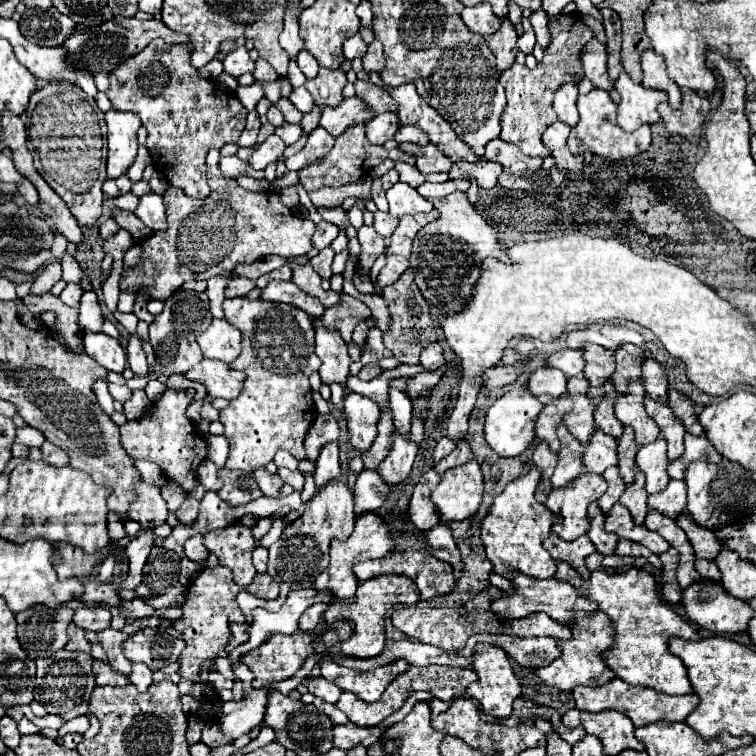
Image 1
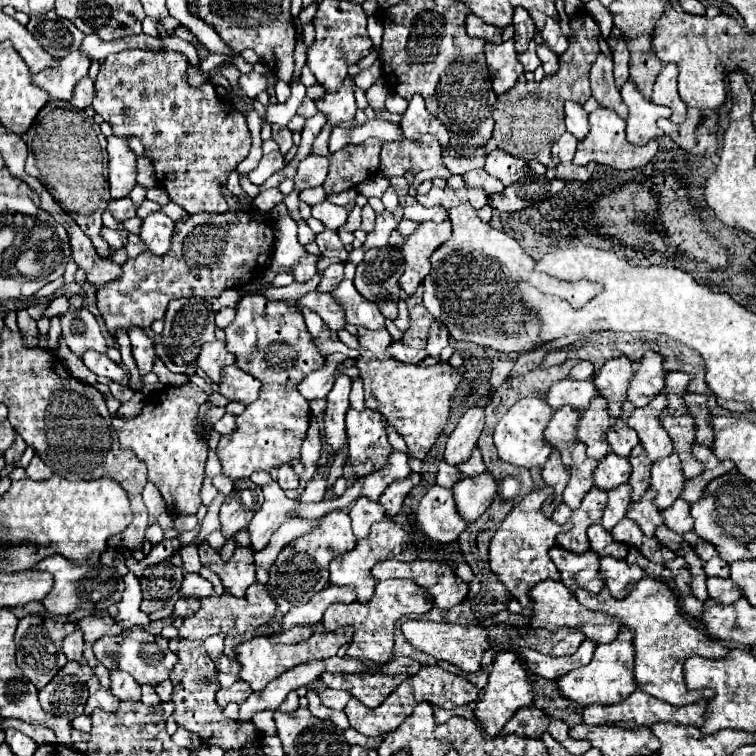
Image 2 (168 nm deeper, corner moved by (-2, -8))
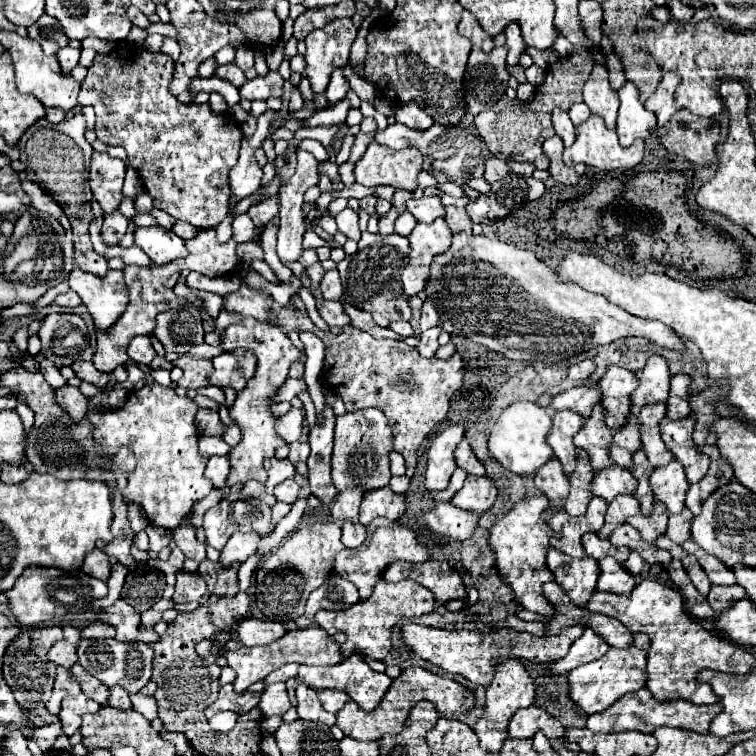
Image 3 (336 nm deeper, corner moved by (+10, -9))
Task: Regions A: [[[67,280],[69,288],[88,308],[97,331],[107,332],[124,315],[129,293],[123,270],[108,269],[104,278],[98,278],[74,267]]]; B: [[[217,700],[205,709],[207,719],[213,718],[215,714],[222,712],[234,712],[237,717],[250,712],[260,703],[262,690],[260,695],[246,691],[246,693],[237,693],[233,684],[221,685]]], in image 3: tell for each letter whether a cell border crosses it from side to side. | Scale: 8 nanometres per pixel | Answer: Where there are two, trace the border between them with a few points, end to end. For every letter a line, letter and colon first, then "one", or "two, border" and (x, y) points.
A: one
B: one

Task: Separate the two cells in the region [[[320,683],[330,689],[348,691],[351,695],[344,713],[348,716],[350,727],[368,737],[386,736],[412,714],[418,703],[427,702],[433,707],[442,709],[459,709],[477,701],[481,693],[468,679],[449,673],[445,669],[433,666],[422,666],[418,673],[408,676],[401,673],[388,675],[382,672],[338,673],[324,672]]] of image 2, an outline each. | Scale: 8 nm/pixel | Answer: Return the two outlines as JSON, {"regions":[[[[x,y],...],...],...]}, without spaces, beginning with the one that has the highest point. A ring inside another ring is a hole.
{"regions":[[[[422,666],[418,673],[408,676],[401,685],[383,701],[382,705],[370,709],[369,707],[365,707],[356,697],[351,696],[350,701],[348,701],[343,711],[348,716],[350,727],[356,729],[356,731],[362,733],[362,735],[367,735],[368,737],[386,736],[386,734],[400,727],[400,724],[403,723],[409,714],[412,714],[412,710],[414,710],[414,707],[416,707],[418,703],[427,702],[436,709],[459,709],[463,705],[471,705],[477,701],[479,693],[481,692],[478,687],[464,677],[449,673],[449,671],[437,666]]],[[[324,672],[320,683],[330,689],[348,691],[356,697],[365,707],[374,709],[382,705],[383,701],[408,677],[401,673],[388,675],[382,672],[366,673],[338,673]]]]}

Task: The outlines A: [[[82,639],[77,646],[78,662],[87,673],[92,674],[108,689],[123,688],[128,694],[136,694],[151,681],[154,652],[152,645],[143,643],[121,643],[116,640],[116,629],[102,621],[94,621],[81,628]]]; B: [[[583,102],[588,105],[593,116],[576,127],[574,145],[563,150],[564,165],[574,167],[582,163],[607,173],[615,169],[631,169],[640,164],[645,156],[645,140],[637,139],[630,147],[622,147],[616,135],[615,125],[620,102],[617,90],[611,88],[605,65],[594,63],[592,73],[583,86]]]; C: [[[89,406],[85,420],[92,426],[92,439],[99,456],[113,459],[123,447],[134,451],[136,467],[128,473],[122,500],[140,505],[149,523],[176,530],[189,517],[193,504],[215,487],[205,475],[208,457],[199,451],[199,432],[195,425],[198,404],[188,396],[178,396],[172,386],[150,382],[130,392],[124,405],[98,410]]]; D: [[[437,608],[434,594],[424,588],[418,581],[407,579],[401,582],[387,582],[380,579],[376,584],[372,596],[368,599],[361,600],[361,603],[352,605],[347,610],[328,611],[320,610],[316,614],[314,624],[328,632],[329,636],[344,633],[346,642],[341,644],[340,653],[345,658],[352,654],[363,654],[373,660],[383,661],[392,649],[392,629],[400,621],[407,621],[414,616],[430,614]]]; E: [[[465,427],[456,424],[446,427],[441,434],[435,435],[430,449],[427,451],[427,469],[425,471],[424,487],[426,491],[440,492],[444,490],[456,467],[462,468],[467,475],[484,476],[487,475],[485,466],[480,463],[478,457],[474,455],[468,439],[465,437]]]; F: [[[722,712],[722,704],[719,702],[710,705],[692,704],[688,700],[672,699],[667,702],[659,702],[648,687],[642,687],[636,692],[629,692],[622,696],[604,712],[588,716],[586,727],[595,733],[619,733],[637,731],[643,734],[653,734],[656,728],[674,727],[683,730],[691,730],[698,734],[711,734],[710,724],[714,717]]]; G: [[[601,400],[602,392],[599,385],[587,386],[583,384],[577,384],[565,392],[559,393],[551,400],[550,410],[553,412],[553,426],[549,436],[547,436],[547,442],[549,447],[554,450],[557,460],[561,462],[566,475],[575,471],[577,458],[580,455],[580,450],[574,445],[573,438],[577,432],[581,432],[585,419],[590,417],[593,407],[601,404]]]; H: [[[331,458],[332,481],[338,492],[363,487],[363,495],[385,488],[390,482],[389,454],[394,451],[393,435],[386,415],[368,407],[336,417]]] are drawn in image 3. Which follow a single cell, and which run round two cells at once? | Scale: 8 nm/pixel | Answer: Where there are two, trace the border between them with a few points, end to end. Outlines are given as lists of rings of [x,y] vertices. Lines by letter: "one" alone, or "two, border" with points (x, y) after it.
A: two, border (114, 638), (84, 637), (82, 639)
B: two, border (593, 115), (598, 115), (609, 128), (614, 129)
C: one
D: one
E: two, border (464, 437), (454, 448), (454, 461), (457, 466)
F: one
G: two, border (553, 412), (559, 409), (572, 409), (585, 418)
H: one

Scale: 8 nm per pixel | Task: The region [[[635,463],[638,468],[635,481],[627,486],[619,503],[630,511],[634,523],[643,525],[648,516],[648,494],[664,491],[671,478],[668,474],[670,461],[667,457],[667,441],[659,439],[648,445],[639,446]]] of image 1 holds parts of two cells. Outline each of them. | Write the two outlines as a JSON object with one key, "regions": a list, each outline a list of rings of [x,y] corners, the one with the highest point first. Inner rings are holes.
{"regions":[[[[659,439],[648,445],[639,446],[635,463],[639,472],[645,475],[645,489],[649,494],[664,491],[671,478],[668,474],[670,461],[667,457],[667,441]]],[[[637,471],[635,481],[627,486],[627,489],[620,496],[619,503],[630,511],[634,523],[643,525],[648,516],[647,505],[648,492],[645,489],[645,475]]]]}

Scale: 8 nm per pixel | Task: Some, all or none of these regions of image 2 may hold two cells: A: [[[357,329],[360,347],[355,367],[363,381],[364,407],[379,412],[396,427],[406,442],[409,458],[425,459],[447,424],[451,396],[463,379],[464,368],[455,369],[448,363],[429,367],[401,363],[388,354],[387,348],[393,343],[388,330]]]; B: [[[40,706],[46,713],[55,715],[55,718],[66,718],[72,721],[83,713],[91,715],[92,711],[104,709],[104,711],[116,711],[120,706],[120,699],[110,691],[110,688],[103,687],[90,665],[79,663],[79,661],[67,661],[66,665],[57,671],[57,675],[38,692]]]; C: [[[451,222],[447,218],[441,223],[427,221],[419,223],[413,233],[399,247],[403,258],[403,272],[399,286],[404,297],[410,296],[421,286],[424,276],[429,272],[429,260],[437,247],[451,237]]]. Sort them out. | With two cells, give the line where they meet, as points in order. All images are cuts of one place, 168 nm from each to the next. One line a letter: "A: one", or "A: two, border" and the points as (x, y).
A: one
B: two, border (93, 676), (87, 681), (88, 696), (83, 708), (84, 712)
C: one

